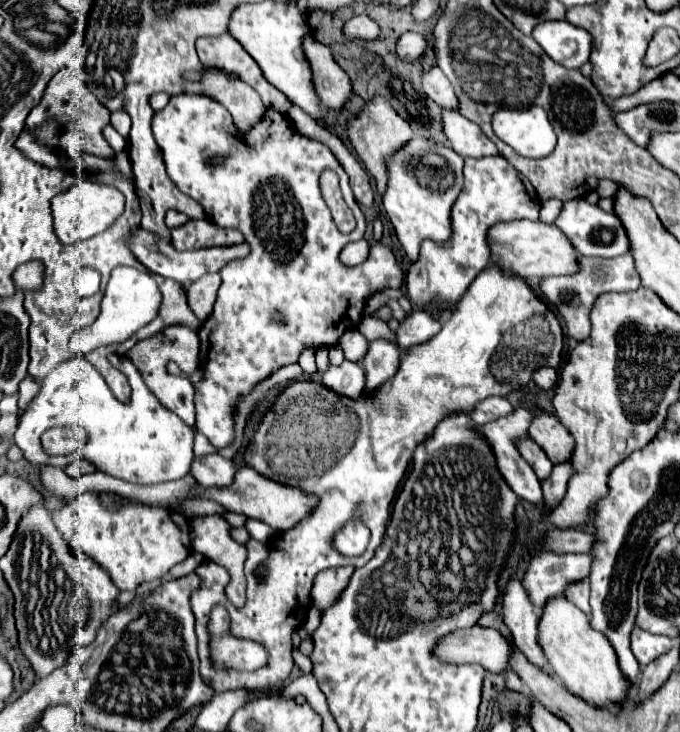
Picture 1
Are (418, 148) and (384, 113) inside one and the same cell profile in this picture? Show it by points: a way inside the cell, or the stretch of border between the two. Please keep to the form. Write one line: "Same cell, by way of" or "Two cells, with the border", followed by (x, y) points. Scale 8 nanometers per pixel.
Two cells, with the border (383, 195), (388, 183), (387, 163), (394, 154), (397, 154), (413, 139), (414, 135)

